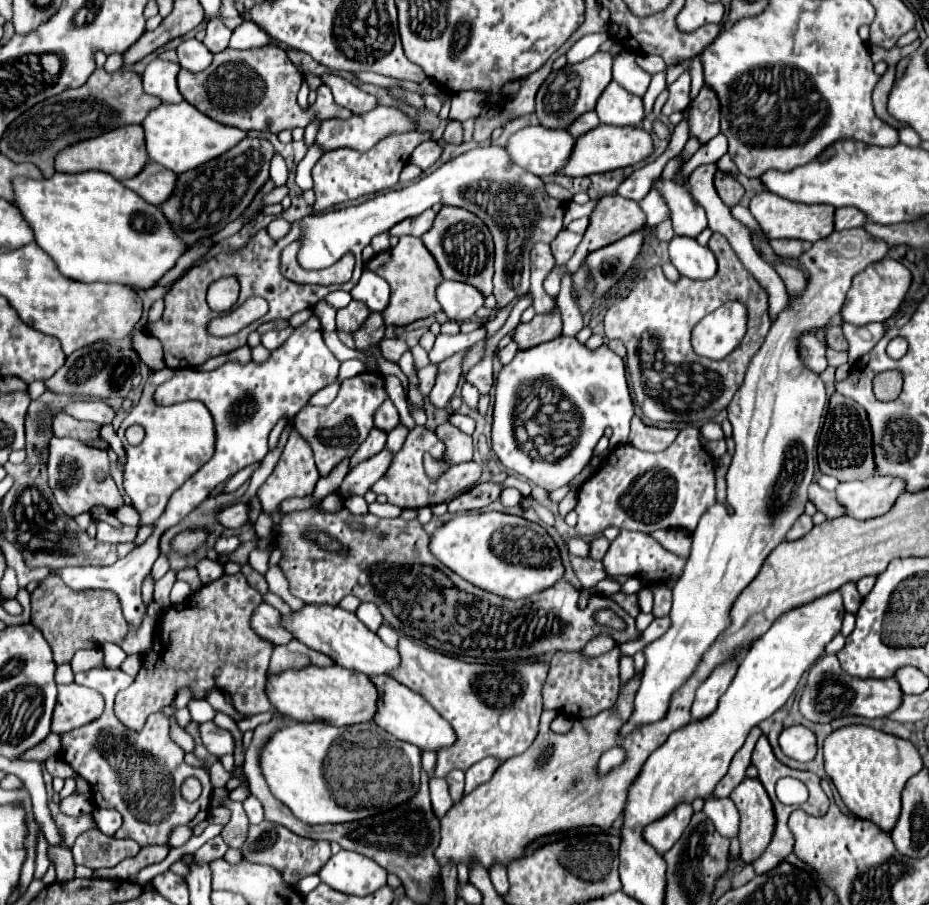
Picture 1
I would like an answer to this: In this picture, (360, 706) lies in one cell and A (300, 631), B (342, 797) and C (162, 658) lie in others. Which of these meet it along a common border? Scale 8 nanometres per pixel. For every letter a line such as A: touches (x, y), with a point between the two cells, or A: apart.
A: touches (352, 669)
B: touches (331, 723)
C: touches (266, 694)

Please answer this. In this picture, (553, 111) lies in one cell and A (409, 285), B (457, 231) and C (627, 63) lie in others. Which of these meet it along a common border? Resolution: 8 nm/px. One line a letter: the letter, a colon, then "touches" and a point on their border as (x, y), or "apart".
A: apart
B: apart
C: touches (611, 68)

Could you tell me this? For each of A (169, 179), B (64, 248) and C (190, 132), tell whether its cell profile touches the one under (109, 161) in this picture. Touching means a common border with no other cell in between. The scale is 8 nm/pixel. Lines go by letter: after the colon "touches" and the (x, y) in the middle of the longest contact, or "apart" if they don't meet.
A: touches (137, 173)
B: touches (93, 170)
C: touches (144, 142)

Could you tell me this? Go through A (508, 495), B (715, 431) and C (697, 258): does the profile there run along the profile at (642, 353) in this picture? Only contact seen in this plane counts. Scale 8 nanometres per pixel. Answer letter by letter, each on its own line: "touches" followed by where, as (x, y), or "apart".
A: apart
B: touches (707, 421)
C: touches (712, 276)

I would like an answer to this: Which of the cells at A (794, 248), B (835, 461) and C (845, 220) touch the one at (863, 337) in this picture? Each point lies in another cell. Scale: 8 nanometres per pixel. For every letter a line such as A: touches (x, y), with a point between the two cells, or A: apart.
A: apart
B: apart
C: apart

